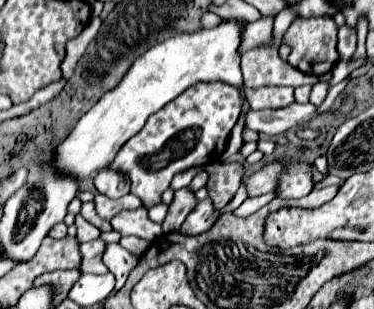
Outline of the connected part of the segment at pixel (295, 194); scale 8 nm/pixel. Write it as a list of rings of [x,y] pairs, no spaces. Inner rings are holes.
[[[287,162],[287,172],[281,176],[279,182],[279,196],[281,198],[301,198],[307,196],[313,188],[313,178],[311,178],[311,166],[309,164],[297,164]]]

